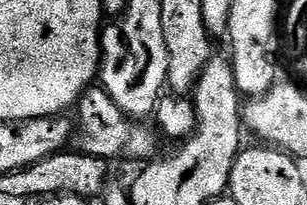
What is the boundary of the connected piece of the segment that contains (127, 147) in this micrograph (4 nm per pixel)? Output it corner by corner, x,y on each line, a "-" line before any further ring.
100,84
90,86
81,94
75,113
77,113
77,116
75,115
75,146
77,144
76,149
82,154
90,154
106,160
112,160
112,158
149,160
158,153
158,131
152,125
142,124
123,113
111,100
105,87

